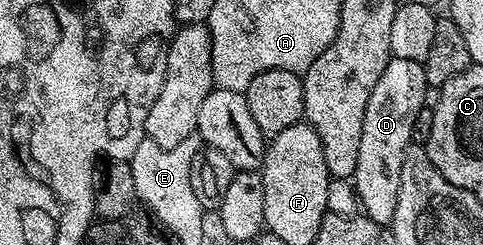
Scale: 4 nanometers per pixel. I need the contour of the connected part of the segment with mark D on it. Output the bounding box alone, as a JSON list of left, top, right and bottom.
[351,56,420,226]

